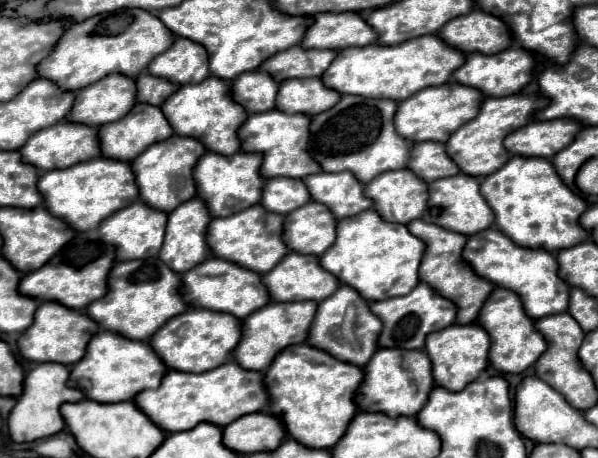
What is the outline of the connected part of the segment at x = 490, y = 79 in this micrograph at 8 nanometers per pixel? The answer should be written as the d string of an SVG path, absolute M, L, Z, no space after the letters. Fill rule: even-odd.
M511 46L493 56L475 52L475 54L465 56L465 64L453 72L453 78L463 86L477 88L483 96L511 96L529 84L529 80L533 76L533 64L535 62L533 62L531 54L519 46Z

